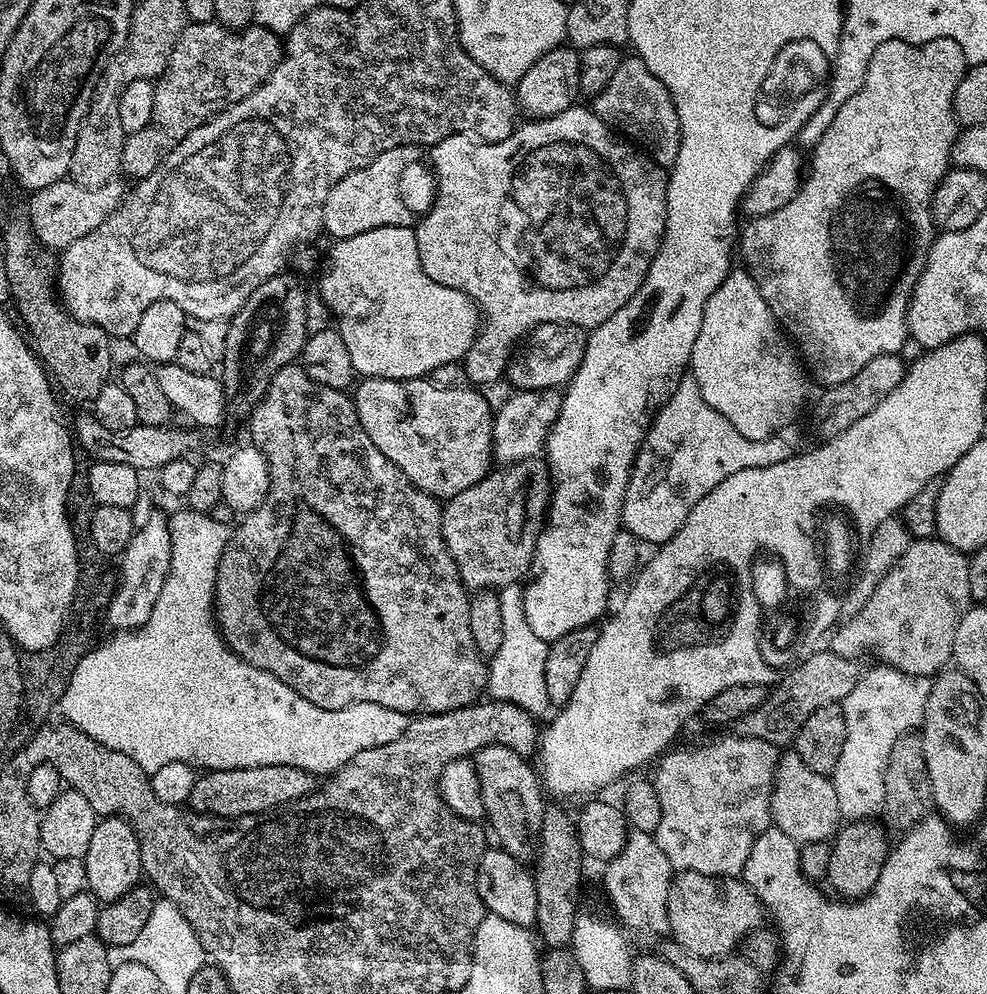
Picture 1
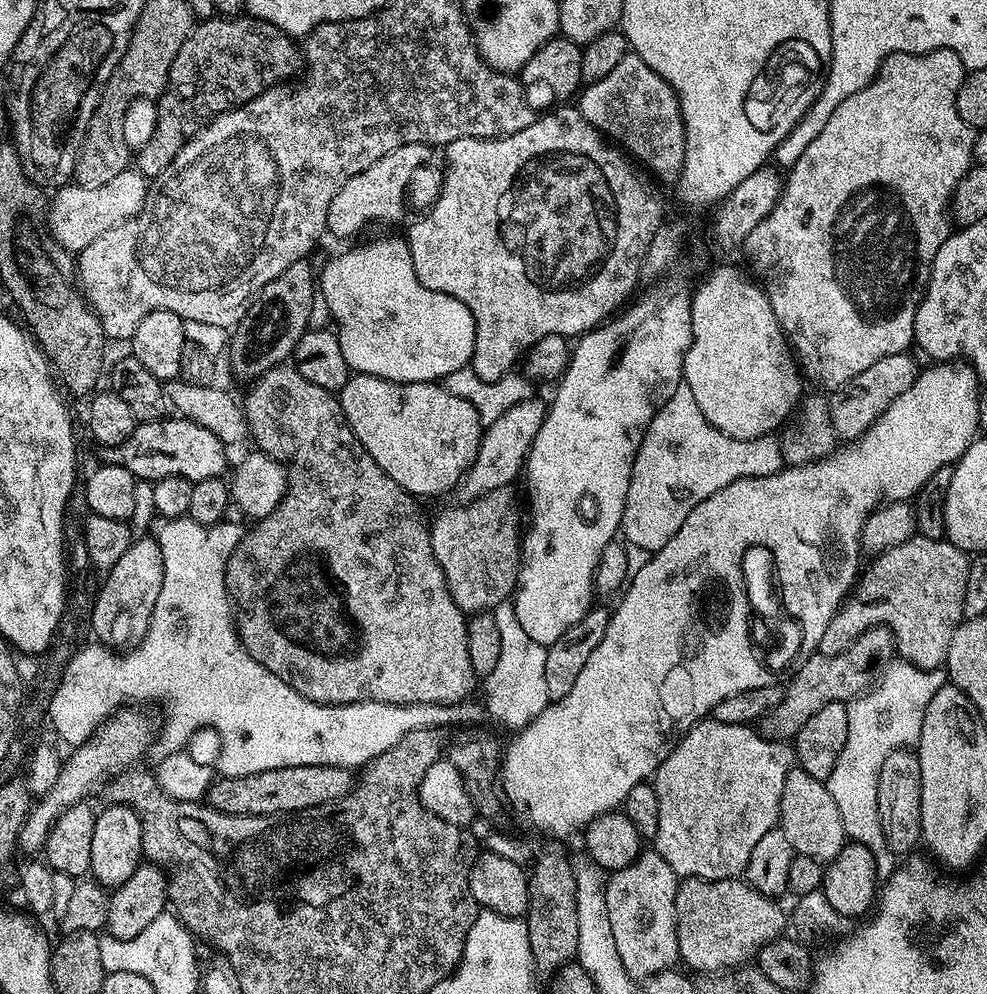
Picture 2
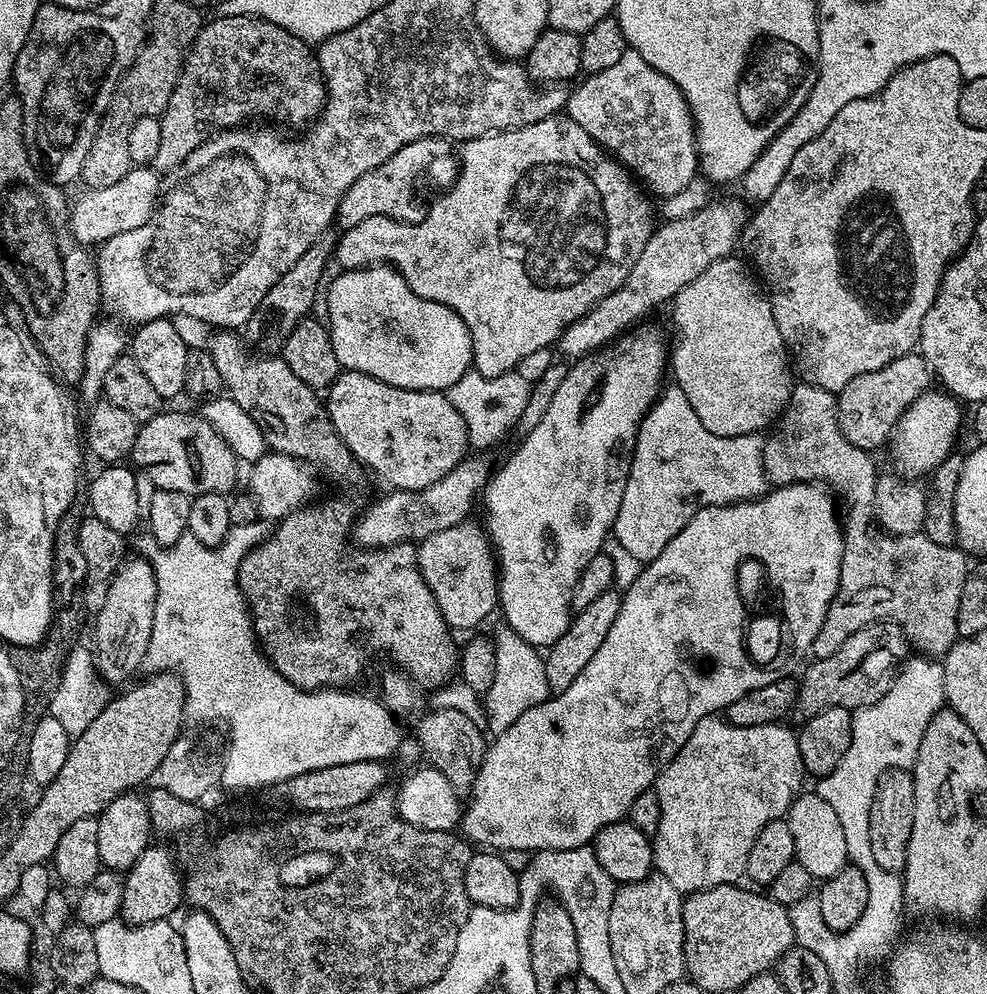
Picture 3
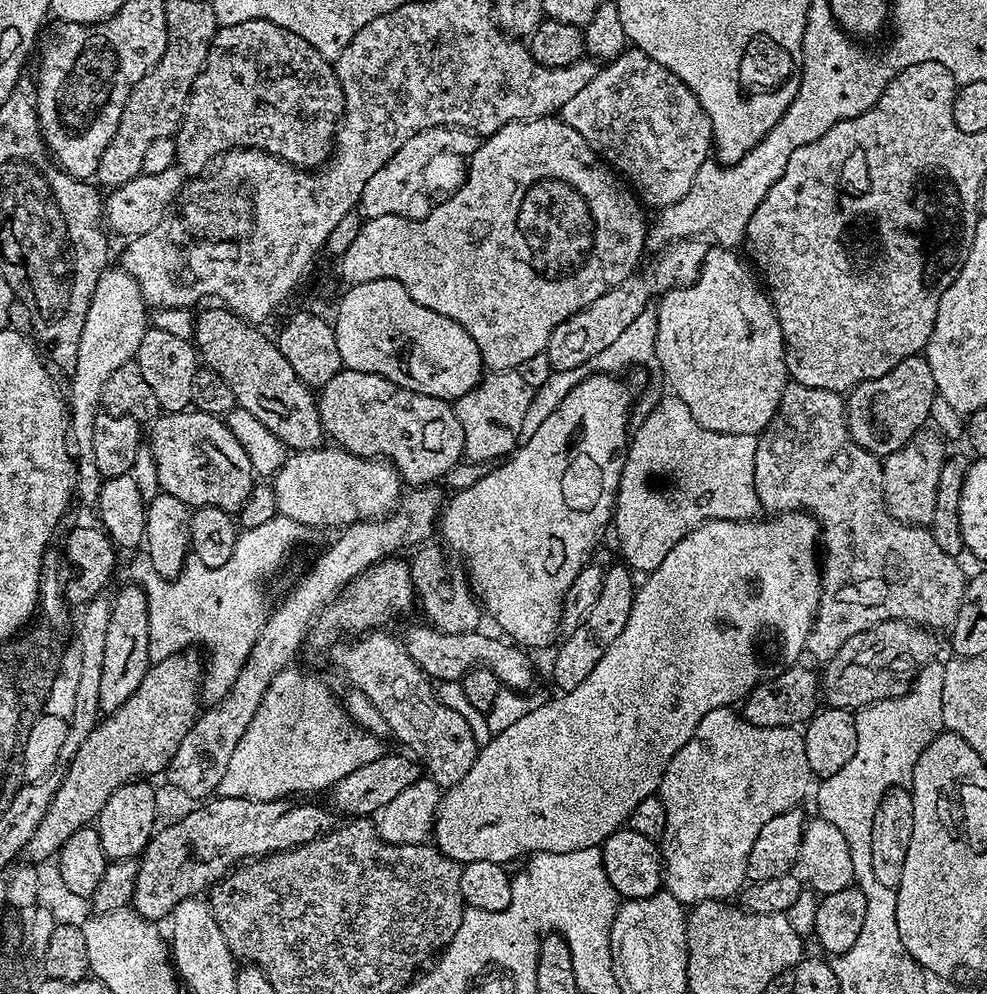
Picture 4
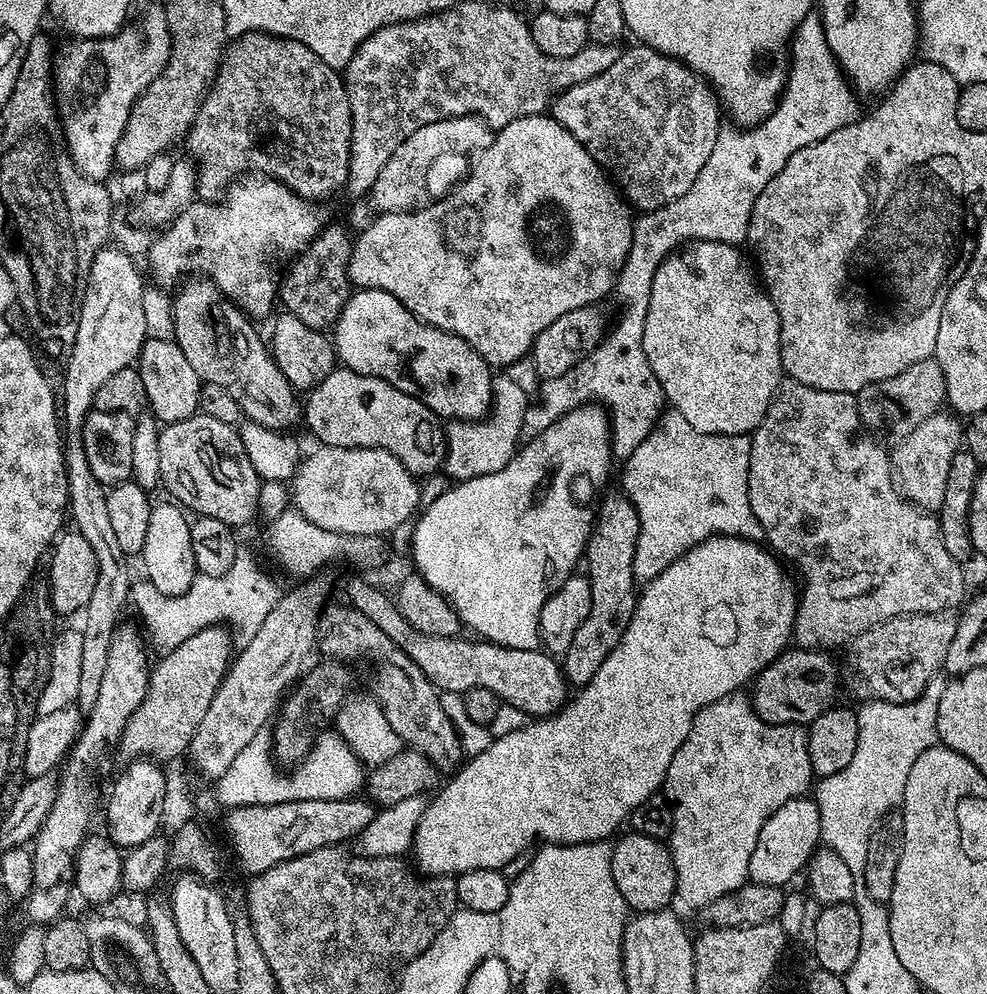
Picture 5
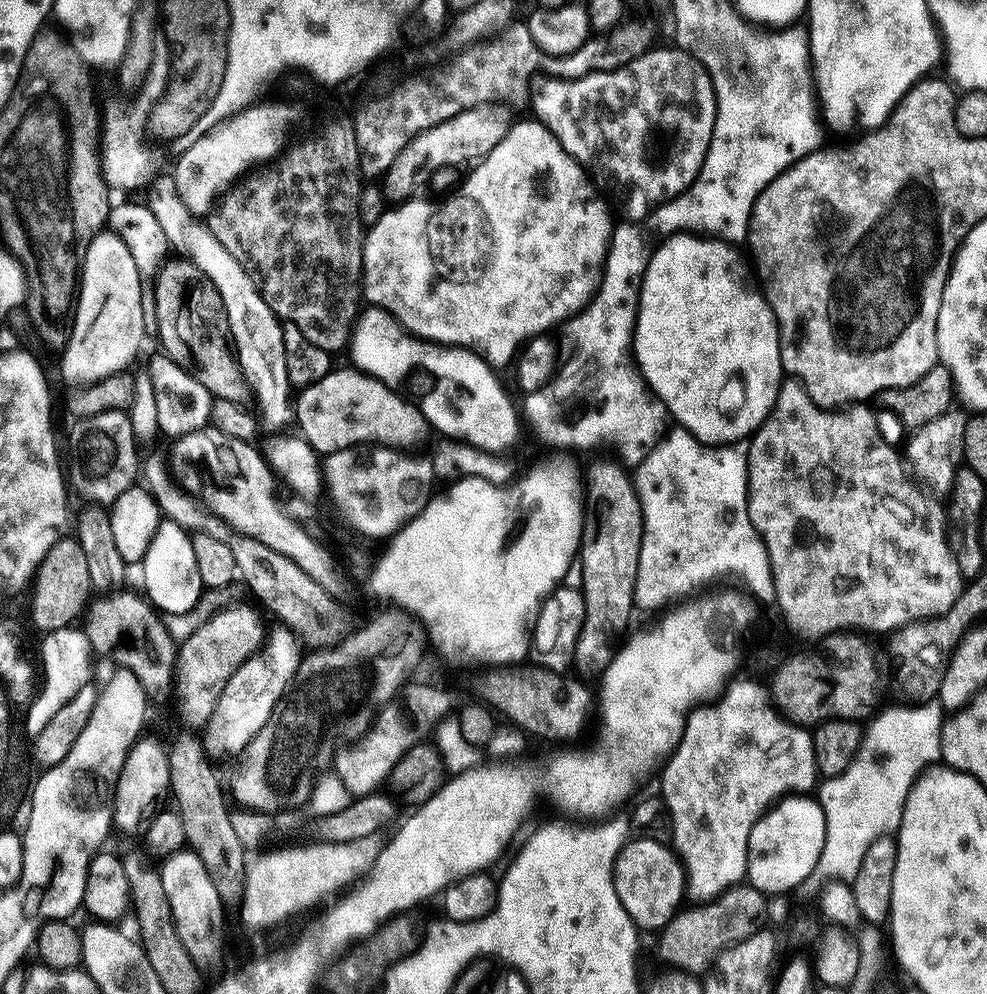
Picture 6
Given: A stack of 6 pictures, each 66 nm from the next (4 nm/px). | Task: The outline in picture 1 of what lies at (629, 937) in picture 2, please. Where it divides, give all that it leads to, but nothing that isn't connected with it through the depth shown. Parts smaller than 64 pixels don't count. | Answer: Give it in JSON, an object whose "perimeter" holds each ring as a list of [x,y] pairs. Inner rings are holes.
{"perimeter":[[[629,831],[626,846],[604,868],[604,890],[616,911],[616,916],[632,932],[650,936],[668,932],[668,891],[672,885],[674,869],[670,858],[662,854],[655,835],[650,832]]]}

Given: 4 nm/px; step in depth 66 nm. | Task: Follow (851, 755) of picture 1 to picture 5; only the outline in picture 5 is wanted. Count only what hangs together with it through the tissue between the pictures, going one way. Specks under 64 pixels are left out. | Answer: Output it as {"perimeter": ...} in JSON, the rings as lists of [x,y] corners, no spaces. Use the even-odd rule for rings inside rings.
{"perimeter":[[[937,674],[930,678],[920,697],[909,704],[895,704],[889,700],[861,703],[856,712],[858,750],[854,750],[850,766],[838,770],[838,774],[823,777],[815,785],[814,799],[816,809],[820,811],[820,827],[833,840],[835,851],[857,878],[863,877],[868,865],[868,847],[874,842],[878,825],[889,815],[888,807],[904,795],[910,766],[918,762],[918,754],[937,743],[938,706],[945,687],[945,677]]]}

